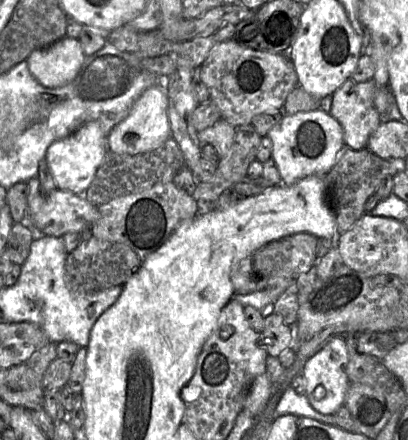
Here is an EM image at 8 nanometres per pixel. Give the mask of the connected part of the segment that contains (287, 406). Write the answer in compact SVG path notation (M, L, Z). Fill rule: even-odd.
M291 385L282 388L273 417L276 419L288 414L307 417L321 423L324 423L324 421L330 422L335 419L333 414L322 414L316 411L310 404L307 396L296 393Z

